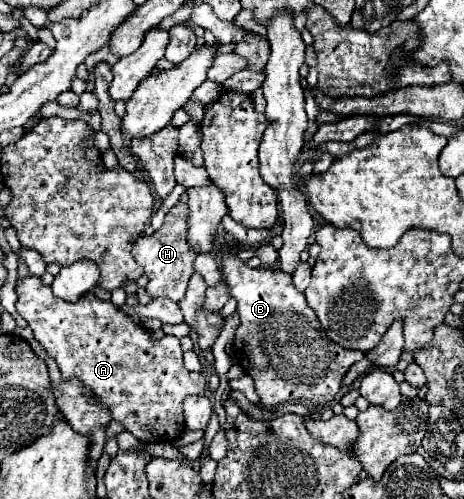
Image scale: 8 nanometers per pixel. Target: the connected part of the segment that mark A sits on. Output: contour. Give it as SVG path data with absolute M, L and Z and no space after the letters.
M36 276L18 282L16 292L20 316L58 364L64 380L80 380L84 388L92 390L92 398L108 408L112 420L120 422L140 442L166 442L170 438L172 444L184 434L182 402L190 394L206 394L206 378L184 368L176 336L152 342L150 332L134 324L112 302L96 298L94 292L86 292L78 302L60 300Z

